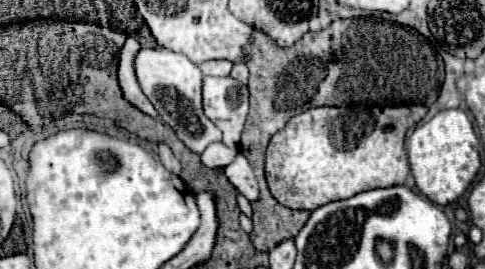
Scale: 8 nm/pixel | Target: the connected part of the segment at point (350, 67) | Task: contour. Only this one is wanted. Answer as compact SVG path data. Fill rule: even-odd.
M360 17L360 19L336 19L326 29L318 33L306 33L298 43L292 47L280 49L268 35L262 31L252 31L250 43L244 47L246 53L246 65L250 69L248 89L250 89L250 113L242 131L240 139L240 151L246 155L246 159L252 163L252 169L256 173L258 185L260 185L260 199L252 203L252 223L254 229L250 233L250 241L258 251L270 251L280 243L282 239L296 237L302 225L308 219L308 211L294 211L282 207L268 191L268 185L264 181L264 151L270 141L270 137L280 131L290 117L312 109L312 107L324 107L324 105L360 105L374 103L374 105L412 105L412 103L431 106L438 98L444 81L444 69L438 69L438 53L436 38L432 33L420 35L412 27L404 27L392 21L374 19L374 17Z

